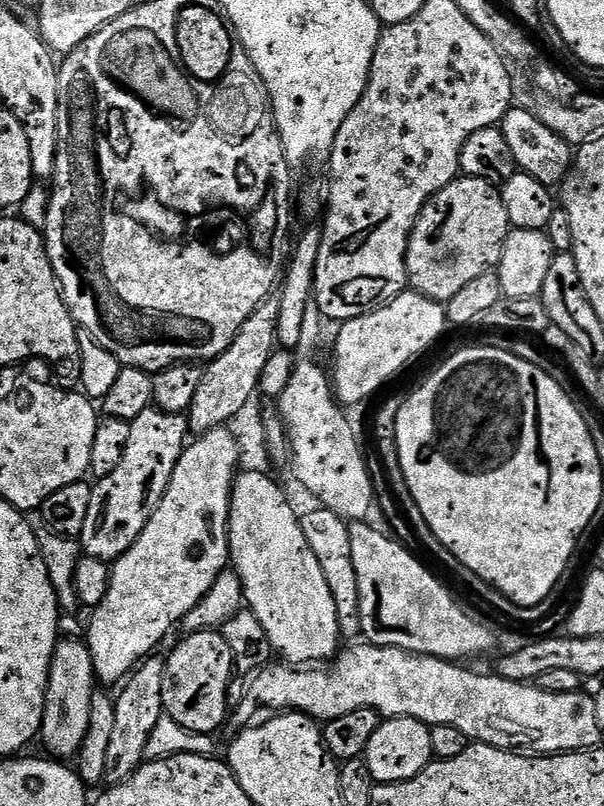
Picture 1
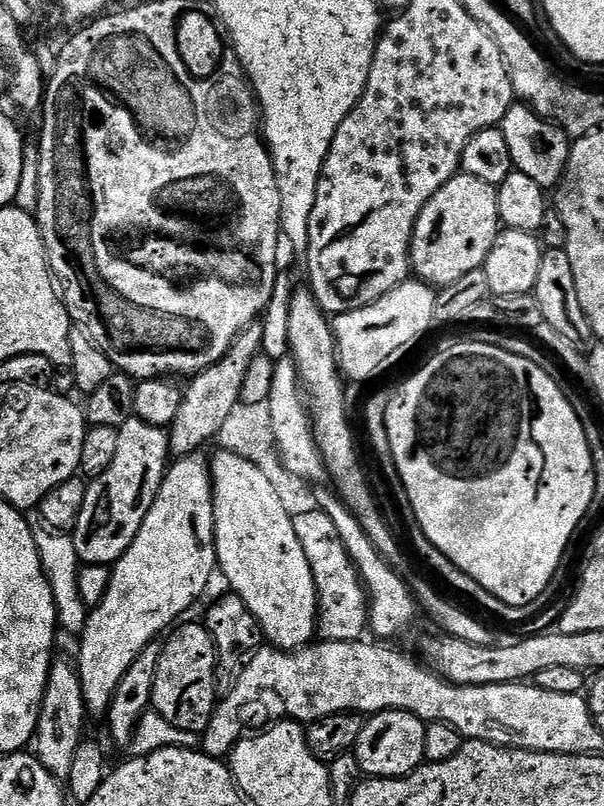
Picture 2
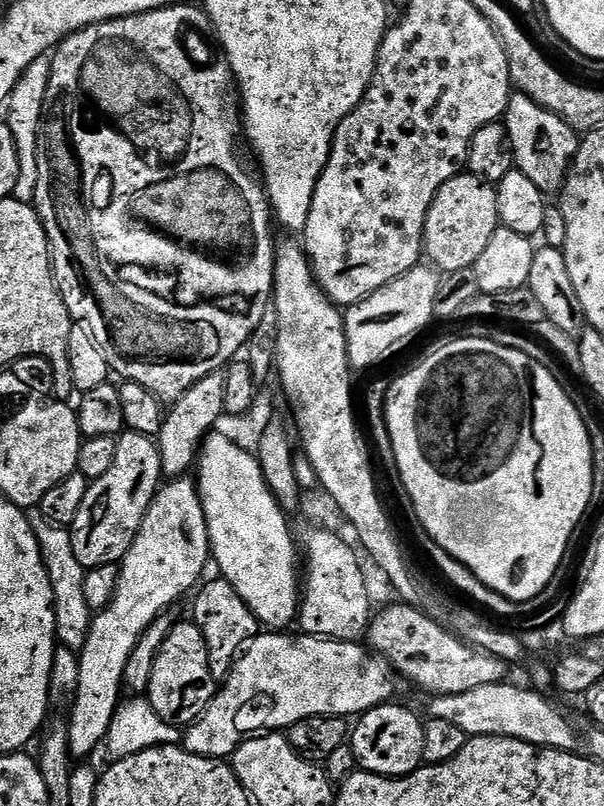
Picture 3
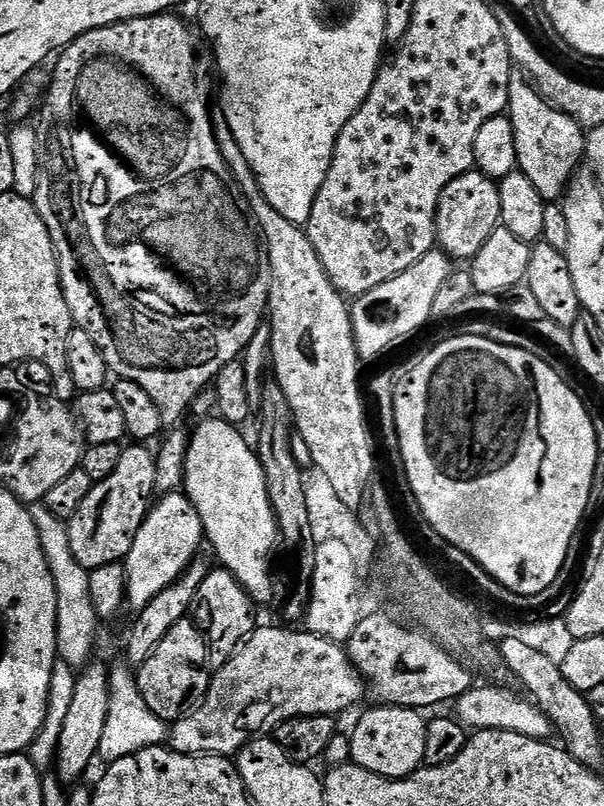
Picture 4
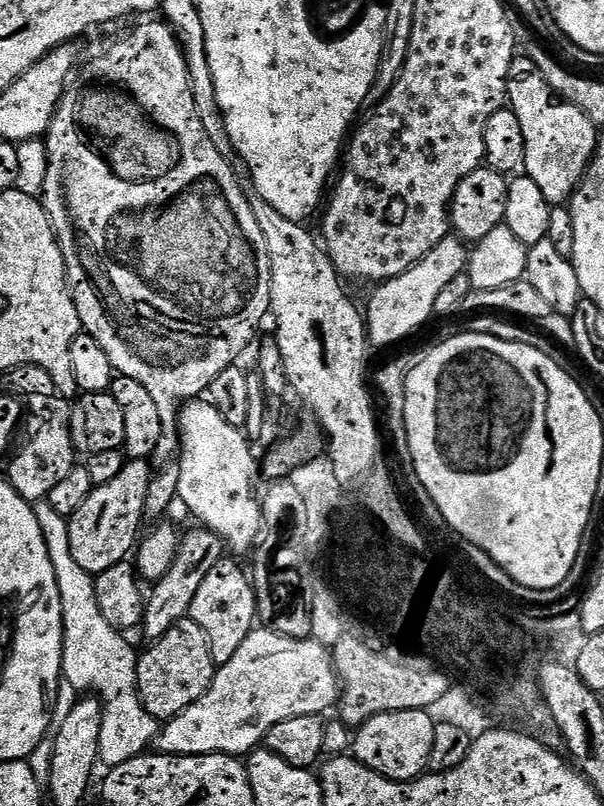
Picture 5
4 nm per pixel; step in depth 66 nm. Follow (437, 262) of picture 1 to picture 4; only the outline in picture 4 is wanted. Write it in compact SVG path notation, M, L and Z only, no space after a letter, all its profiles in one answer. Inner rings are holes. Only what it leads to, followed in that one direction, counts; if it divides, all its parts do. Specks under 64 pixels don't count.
M475 170L454 178L454 182L442 190L436 211L436 243L439 251L445 252L456 262L472 261L478 250L486 246L486 238L490 238L490 234L501 227L501 214L502 198L497 181Z

